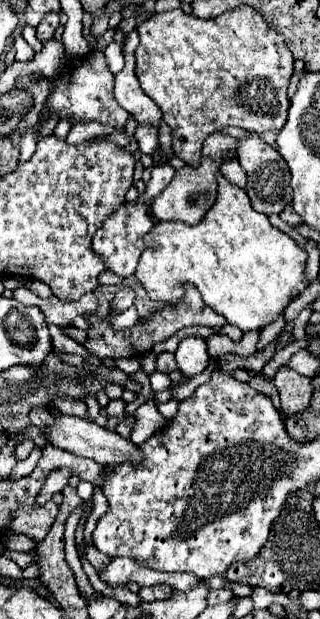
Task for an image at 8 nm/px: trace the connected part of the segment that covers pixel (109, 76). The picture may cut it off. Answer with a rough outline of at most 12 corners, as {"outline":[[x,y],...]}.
{"outline":[[90,52],[70,82],[56,80],[50,114],[124,130],[114,74]]}

